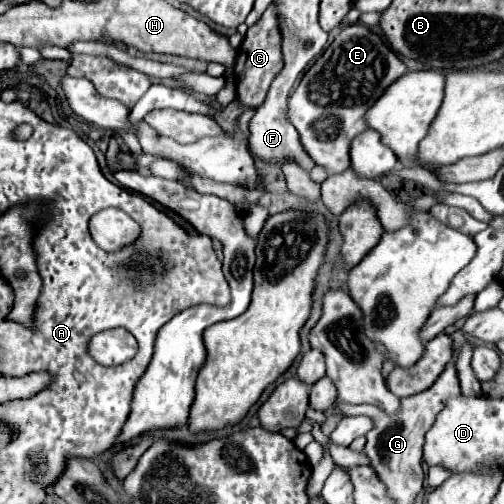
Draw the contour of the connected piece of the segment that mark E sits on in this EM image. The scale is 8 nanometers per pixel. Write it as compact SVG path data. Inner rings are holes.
M356 22L346 26L302 76L298 88L288 98L290 120L308 156L316 166L322 166L328 176L340 174L350 166L350 140L368 128L364 122L366 110L382 96L386 86L404 72L404 62L384 44L384 40Z

